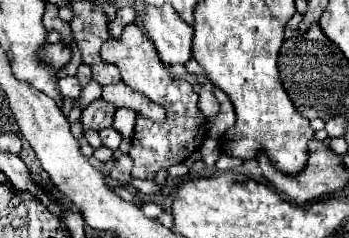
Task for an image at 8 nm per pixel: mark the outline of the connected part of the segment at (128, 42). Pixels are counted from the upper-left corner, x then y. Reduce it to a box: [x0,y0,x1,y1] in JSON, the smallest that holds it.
[102,23,206,179]

